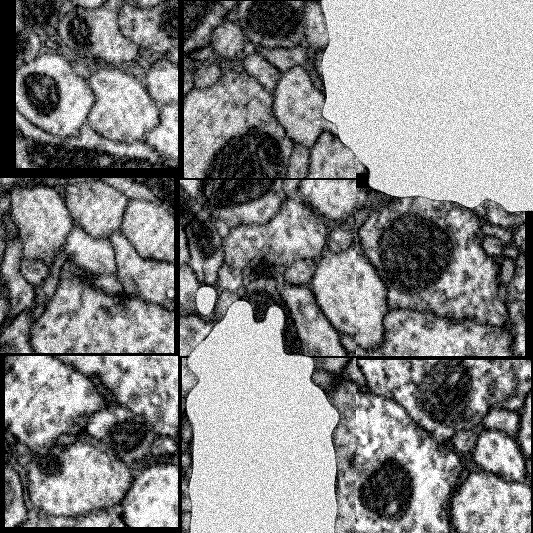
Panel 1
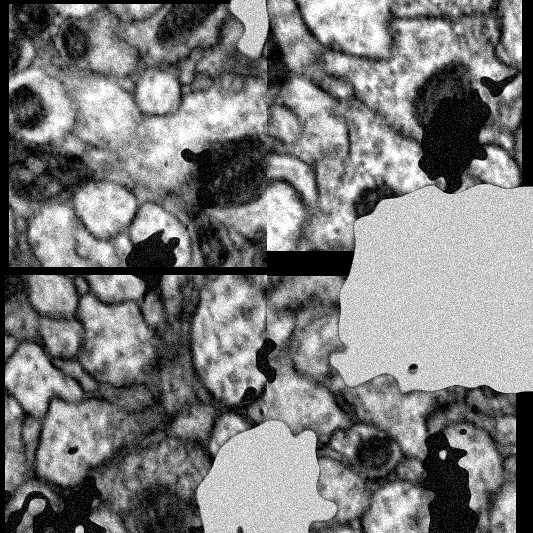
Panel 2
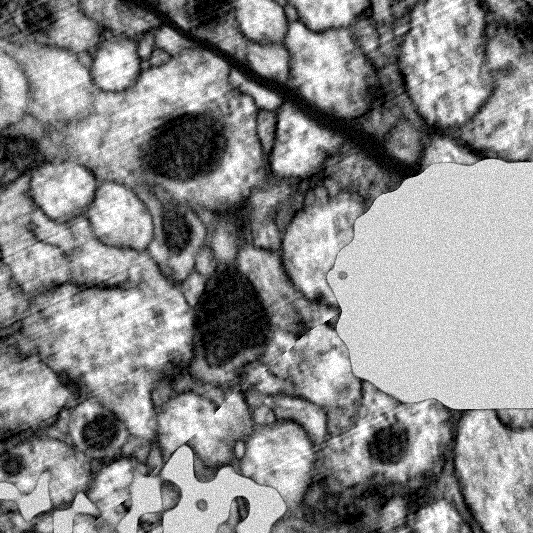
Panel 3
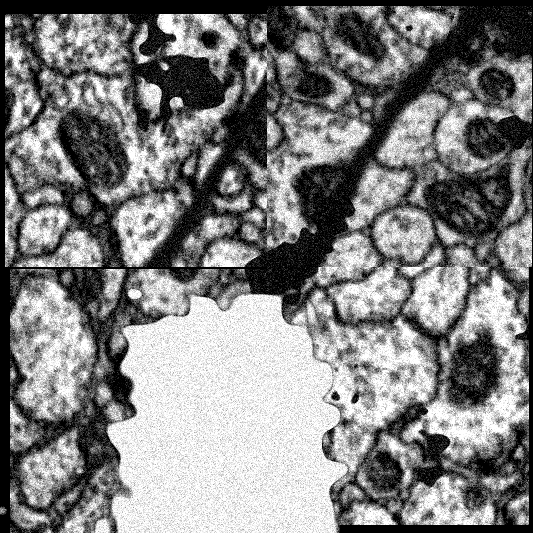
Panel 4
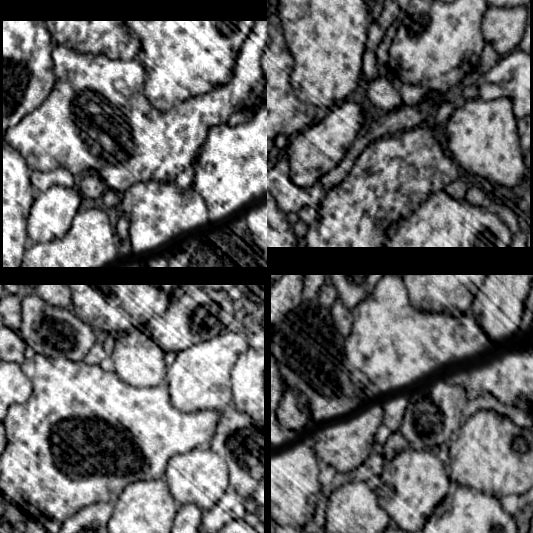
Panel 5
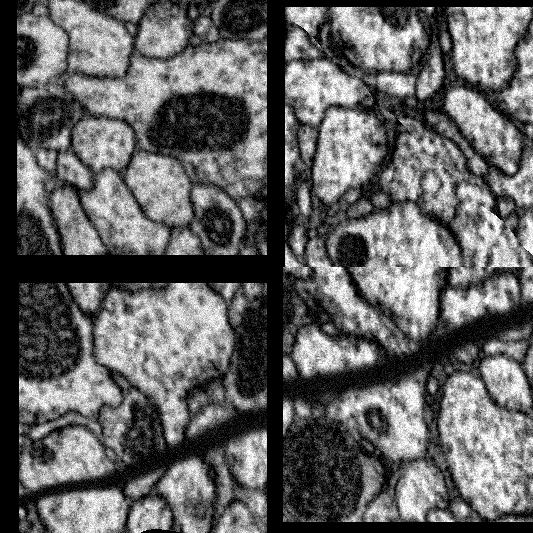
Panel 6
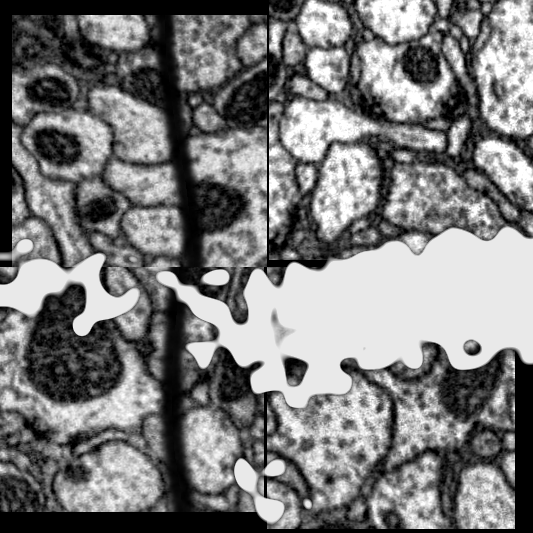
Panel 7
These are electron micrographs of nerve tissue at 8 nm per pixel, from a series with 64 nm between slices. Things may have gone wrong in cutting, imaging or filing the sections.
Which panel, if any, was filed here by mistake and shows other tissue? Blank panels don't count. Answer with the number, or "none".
none

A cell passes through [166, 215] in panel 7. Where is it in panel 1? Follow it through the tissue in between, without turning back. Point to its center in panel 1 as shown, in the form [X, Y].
[98, 208]

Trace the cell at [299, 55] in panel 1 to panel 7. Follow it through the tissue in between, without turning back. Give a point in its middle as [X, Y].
[295, 53]

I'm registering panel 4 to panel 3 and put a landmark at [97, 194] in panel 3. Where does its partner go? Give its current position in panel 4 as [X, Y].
[367, 243]

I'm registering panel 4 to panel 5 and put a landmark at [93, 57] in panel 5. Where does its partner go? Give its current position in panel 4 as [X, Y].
[81, 77]

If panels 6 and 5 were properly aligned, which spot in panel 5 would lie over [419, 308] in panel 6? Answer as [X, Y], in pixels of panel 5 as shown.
[159, 85]

